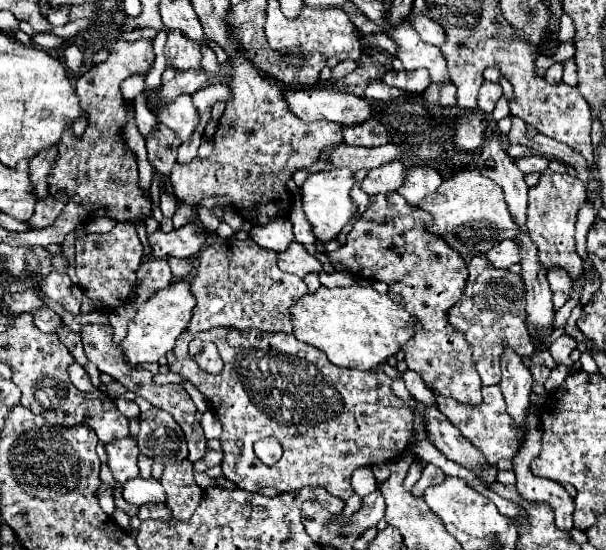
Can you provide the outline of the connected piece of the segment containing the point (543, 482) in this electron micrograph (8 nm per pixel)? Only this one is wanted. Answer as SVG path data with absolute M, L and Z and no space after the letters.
M529 412L529 426L533 434L529 434L529 442L525 442L525 450L513 458L513 470L516 476L516 489L525 500L549 504L555 512L555 524L559 530L571 530L573 528L573 498L567 494L567 490L552 480L537 478L530 470L531 461L538 456L541 450L541 426L539 416Z

